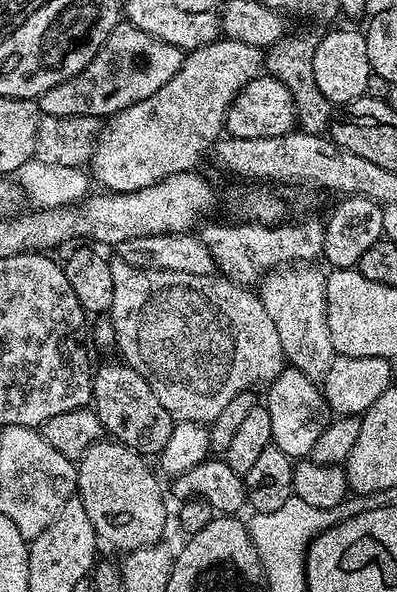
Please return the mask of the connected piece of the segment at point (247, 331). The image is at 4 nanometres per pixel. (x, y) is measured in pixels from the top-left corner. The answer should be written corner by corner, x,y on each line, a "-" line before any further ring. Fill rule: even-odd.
123,259
113,260
110,264
110,275
112,276
112,283
114,291
112,292
112,308
110,310
110,320
112,322
112,330
114,332
115,348
120,348
120,353
123,360
134,371
138,371
138,375
142,375
142,379
146,379
146,383
154,391
154,395
158,395
158,399
162,403
162,407
166,407
166,411
177,422
181,421
198,421
201,423
211,423
216,420
217,415
222,411
222,407
226,407
226,403
230,403
230,399
234,399
234,395
245,392
255,381
267,383
274,380
280,372
286,367
286,358
284,355
284,348
278,339
278,327
274,327
274,319
270,319
270,315
266,315
266,307
261,303
259,296
251,288
238,285
234,281
228,280
223,275
213,275
207,277
206,275
190,275
189,273
176,273
172,269
161,269
159,267
141,267
139,264
-
158,275
168,275
168,329
164,327
156,327
156,321
138,321
142,311
140,305
146,305
150,299
156,299
156,295
160,295
160,291
150,293
160,281
156,281

